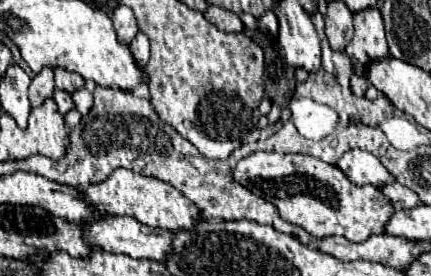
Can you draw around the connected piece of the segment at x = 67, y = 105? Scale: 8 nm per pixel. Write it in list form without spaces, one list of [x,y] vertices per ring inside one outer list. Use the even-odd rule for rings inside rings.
[[[55,91],[53,101],[57,103],[57,107],[59,107],[59,113],[61,113],[61,115],[65,115],[67,111],[71,111],[71,109],[75,107],[75,105],[73,105],[71,95],[69,95],[69,93],[63,93],[63,91]]]

